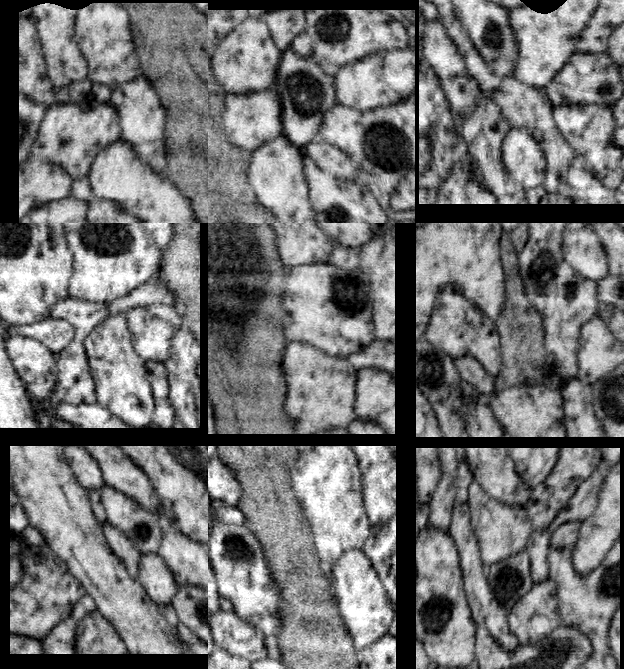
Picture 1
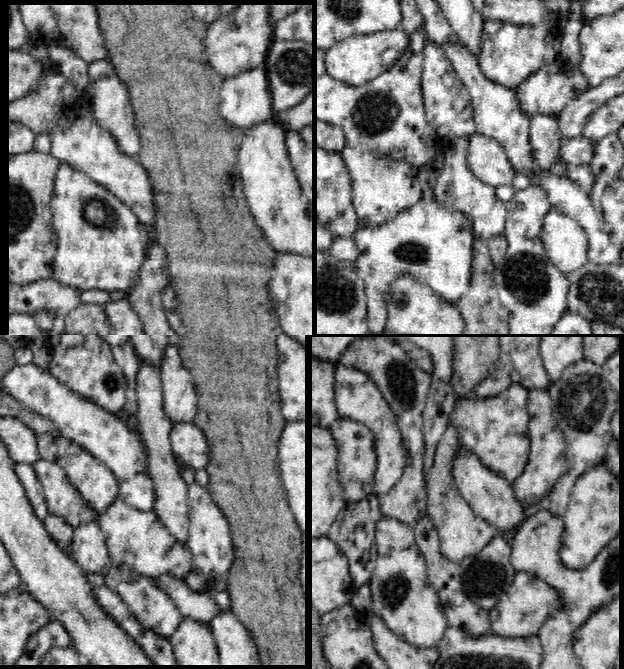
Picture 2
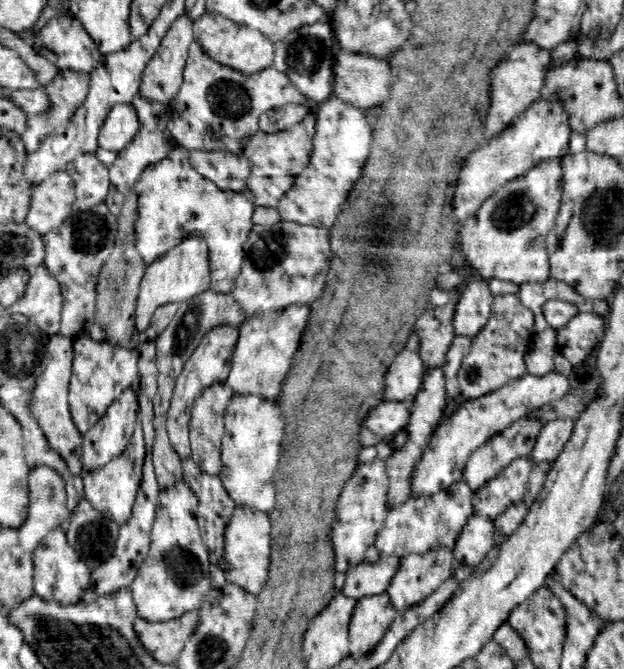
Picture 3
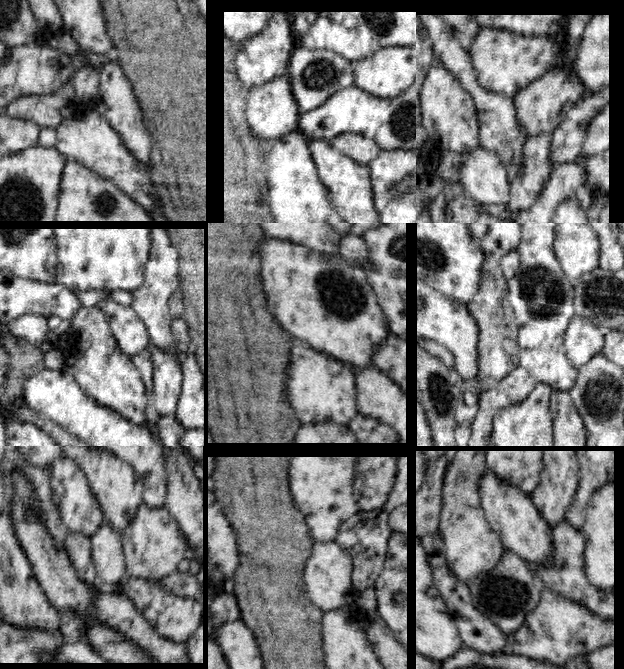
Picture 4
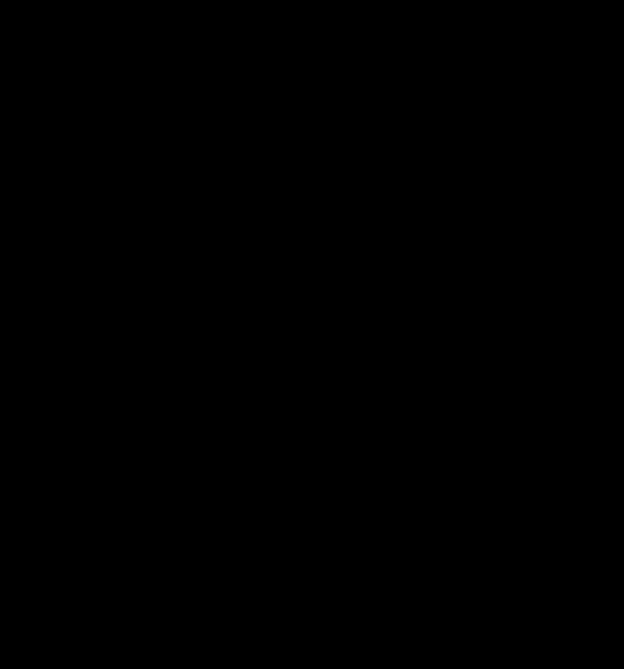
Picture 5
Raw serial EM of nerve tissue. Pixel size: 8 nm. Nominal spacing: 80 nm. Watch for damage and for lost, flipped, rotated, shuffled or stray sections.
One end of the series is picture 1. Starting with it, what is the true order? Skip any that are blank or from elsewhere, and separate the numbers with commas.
1, 3, 2, 4

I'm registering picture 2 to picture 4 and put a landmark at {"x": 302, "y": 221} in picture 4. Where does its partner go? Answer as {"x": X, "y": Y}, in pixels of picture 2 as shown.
{"x": 276, "y": 218}

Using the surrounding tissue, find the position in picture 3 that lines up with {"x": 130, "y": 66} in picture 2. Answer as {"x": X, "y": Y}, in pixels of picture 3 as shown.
{"x": 497, "y": 55}

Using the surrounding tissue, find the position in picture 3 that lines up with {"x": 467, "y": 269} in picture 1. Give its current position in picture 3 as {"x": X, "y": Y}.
{"x": 170, "y": 217}

